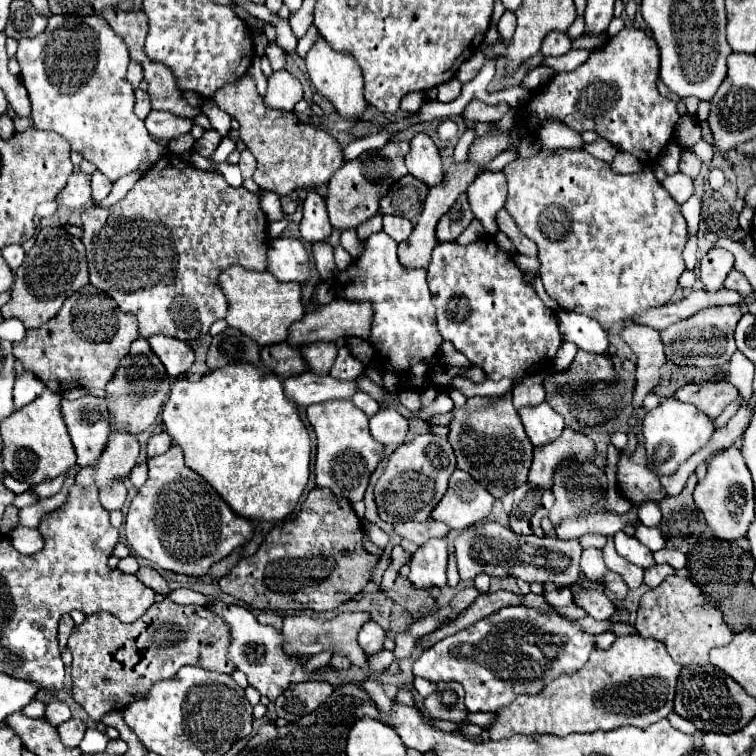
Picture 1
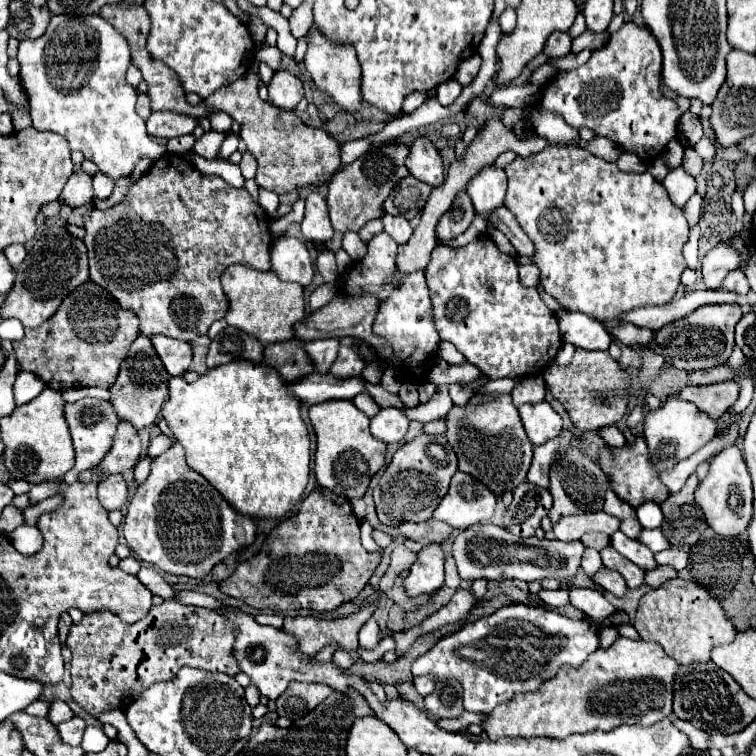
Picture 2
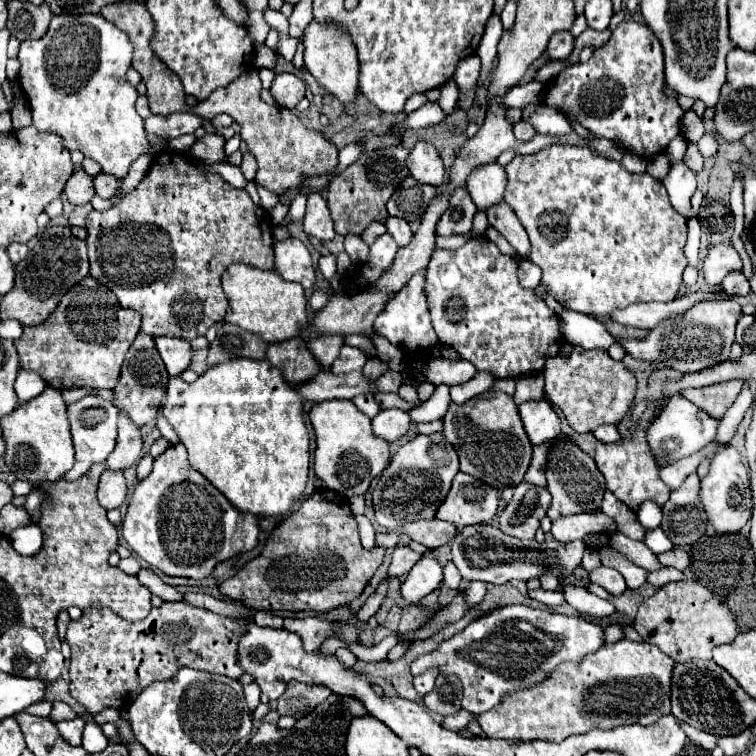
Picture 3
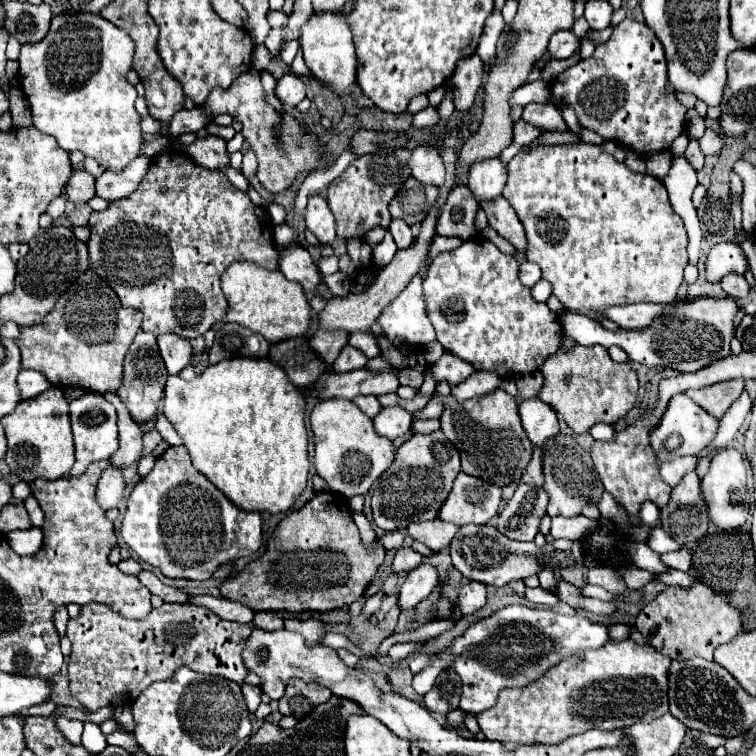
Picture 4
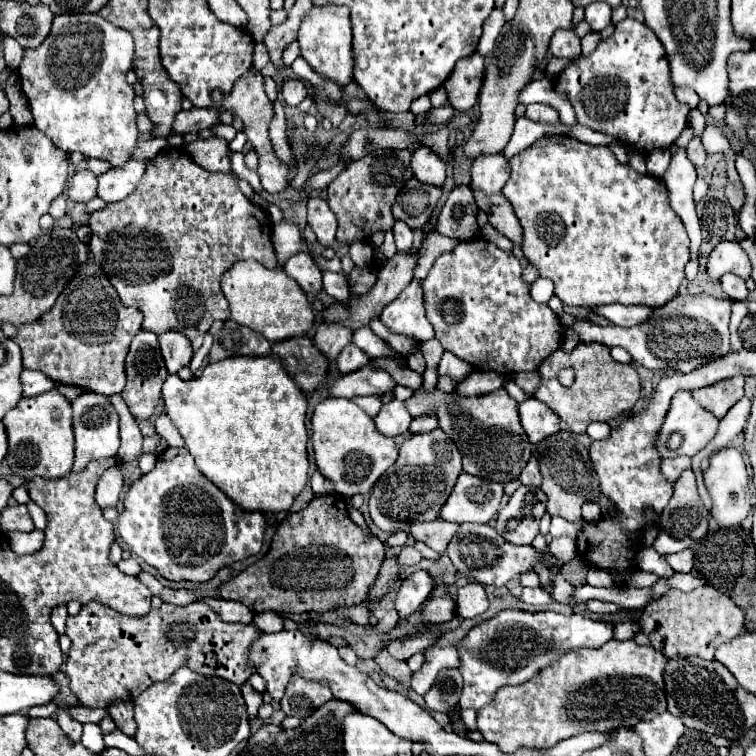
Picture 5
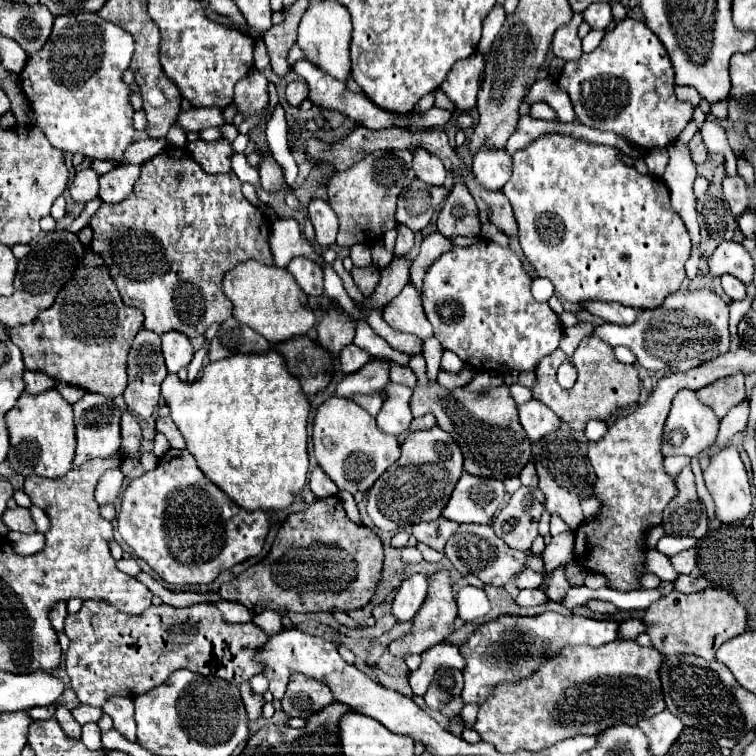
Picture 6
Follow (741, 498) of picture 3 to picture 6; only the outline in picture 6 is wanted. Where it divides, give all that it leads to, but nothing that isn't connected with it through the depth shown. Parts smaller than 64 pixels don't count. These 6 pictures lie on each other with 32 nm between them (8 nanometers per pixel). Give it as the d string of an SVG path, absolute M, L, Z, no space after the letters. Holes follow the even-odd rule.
M726 446L710 458L710 466L704 470L704 482L706 482L708 492L714 498L714 506L716 506L714 514L722 524L730 526L730 524L736 524L748 516L748 512L752 508L752 492L750 492L744 462L734 446Z

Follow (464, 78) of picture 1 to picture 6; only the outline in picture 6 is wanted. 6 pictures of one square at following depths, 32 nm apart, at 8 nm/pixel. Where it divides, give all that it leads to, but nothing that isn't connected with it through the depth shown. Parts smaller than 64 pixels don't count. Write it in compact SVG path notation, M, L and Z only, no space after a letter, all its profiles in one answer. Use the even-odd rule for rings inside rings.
M474 52L472 56L458 60L454 64L452 72L442 84L442 90L454 102L456 110L466 112L476 106L476 94L480 88L482 72L484 72L484 58L480 52Z

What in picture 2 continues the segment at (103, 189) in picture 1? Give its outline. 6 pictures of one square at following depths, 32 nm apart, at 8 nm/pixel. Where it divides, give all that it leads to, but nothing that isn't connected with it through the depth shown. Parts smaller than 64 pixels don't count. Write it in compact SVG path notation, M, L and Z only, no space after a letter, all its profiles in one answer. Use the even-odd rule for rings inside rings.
M96 172L96 174L92 176L92 180L94 180L94 198L104 200L104 198L108 198L108 196L112 194L114 180L110 180L108 176L104 176L102 172Z

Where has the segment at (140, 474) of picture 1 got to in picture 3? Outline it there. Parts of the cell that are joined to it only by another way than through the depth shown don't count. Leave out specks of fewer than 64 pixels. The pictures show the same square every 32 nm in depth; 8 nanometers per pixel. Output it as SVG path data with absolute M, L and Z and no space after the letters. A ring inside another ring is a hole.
M146 454L146 456L138 462L138 466L136 466L136 476L138 476L138 480L144 480L144 478L150 474L152 462L154 462L154 458L152 458L150 454Z

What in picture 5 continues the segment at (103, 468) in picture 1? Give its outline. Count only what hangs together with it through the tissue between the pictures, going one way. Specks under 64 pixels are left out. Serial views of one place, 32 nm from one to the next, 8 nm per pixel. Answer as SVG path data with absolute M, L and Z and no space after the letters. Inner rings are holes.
M120 394L110 396L109 400L114 404L114 408L116 408L118 416L120 416L120 440L122 440L122 446L120 446L120 450L118 450L118 454L114 458L116 458L118 464L134 462L142 454L142 432L138 428L138 422L128 412L128 406L122 402Z

